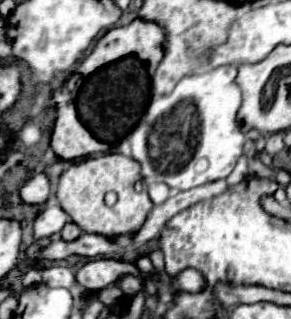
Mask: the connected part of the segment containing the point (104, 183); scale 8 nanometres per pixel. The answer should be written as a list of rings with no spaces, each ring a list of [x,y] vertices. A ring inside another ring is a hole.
[[[118,152],[96,154],[90,158],[72,162],[70,168],[60,176],[56,198],[60,206],[68,212],[70,220],[76,226],[80,226],[80,230],[90,234],[102,234],[110,240],[122,234],[132,236],[134,232],[138,232],[146,222],[148,212],[154,206],[146,192],[146,184],[142,180],[138,162]],[[106,192],[118,194],[118,202],[114,206],[104,204]]]

